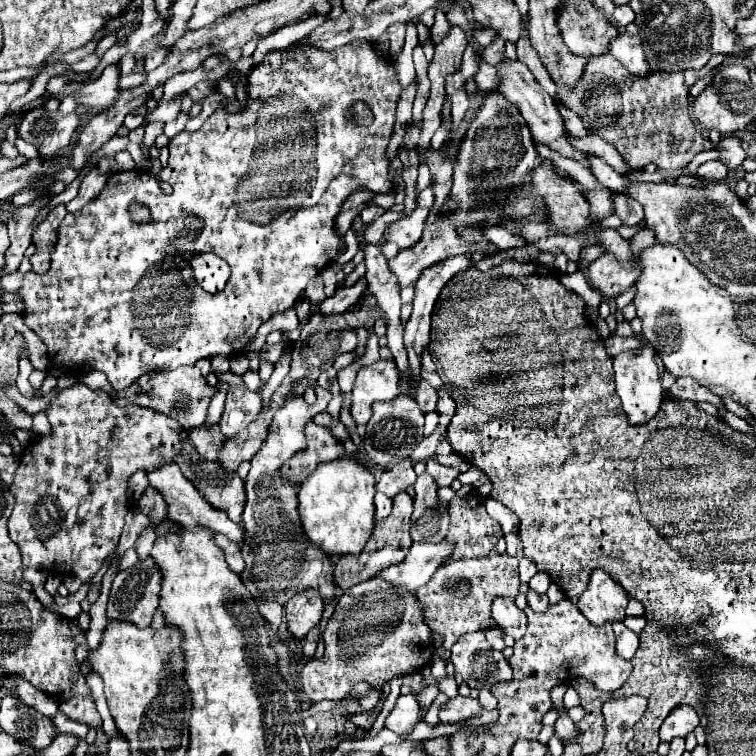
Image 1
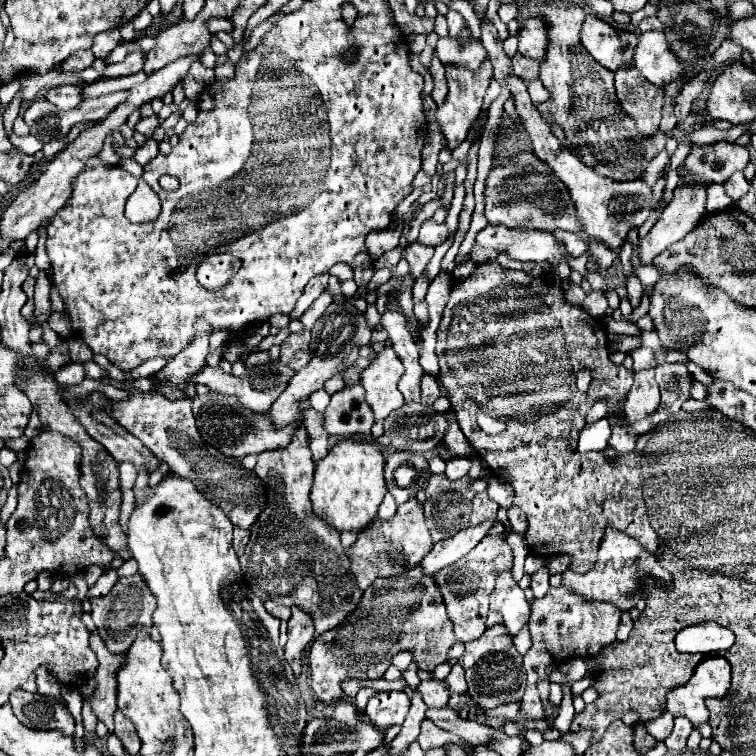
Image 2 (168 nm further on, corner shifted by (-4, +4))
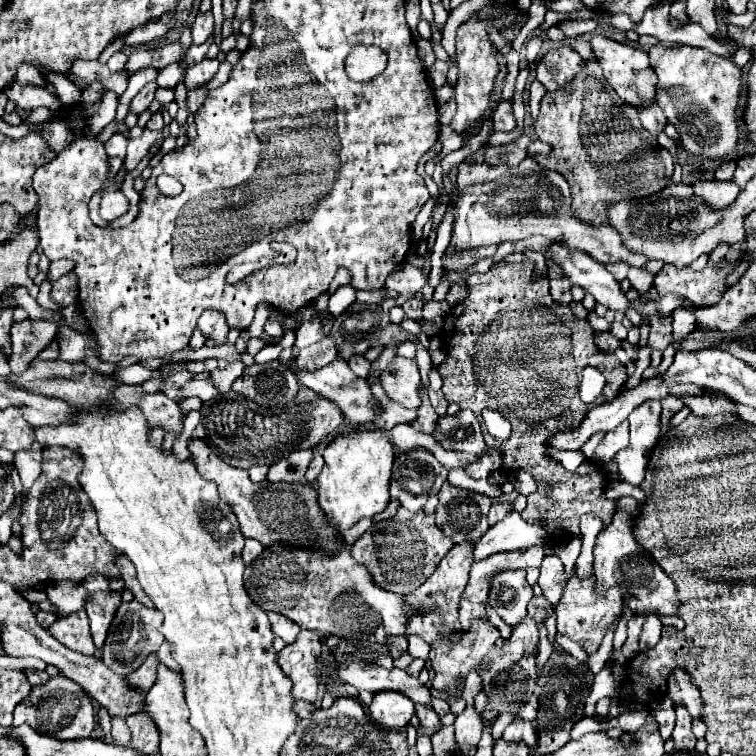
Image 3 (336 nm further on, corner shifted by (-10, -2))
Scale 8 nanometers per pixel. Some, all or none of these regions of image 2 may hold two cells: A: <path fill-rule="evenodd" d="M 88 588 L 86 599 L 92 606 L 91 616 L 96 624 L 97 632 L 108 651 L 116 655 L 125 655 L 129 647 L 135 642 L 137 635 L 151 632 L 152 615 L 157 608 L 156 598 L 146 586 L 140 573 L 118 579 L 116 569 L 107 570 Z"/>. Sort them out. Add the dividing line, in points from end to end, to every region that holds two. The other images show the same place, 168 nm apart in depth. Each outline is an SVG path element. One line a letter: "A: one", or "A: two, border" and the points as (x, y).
A: two, border (119, 579), (105, 594), (89, 600)

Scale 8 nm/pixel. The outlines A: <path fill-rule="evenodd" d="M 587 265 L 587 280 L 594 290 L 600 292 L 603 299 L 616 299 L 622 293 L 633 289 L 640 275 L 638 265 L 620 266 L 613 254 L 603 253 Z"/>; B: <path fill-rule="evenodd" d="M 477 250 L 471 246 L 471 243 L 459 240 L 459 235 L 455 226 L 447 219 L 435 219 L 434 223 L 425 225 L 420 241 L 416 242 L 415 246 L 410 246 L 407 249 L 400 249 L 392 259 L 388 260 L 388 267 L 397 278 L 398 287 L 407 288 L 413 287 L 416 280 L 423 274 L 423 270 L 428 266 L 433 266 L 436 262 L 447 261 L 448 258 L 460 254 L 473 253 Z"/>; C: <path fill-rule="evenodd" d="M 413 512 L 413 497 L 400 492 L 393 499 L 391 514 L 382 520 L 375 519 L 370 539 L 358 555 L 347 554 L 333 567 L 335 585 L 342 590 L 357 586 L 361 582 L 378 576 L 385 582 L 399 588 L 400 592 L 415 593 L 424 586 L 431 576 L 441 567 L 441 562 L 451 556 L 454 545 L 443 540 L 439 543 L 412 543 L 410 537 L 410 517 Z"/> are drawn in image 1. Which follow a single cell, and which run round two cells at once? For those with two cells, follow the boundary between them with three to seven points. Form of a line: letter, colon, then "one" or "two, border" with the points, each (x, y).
A: one
B: one
C: two, border (412, 543), (405, 556), (398, 563), (389, 565), (375, 575)

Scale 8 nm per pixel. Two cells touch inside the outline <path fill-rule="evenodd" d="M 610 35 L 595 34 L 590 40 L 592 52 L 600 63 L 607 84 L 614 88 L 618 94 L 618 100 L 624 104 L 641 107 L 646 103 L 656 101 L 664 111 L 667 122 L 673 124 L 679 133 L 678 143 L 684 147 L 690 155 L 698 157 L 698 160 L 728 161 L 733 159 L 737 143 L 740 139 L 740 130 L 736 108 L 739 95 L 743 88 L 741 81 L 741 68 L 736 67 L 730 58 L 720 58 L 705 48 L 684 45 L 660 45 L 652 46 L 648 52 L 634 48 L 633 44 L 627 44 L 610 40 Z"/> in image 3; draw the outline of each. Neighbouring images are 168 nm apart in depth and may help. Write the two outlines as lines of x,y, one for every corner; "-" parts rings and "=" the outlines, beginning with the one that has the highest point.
595,34
590,40
592,52
595,58
600,63
604,76
606,77
607,84
614,88
618,94
618,100
624,104
631,104
634,107
641,107
646,103
653,103
655,101
655,84
657,77
654,69
651,68
649,56
646,51
634,48
633,44
627,44
624,40
620,42
610,40
610,35
=
658,43
647,53
657,77
655,101
667,122
678,130
678,143
702,162
733,159
740,139
736,108
743,88
741,68
732,59
720,58
701,47

